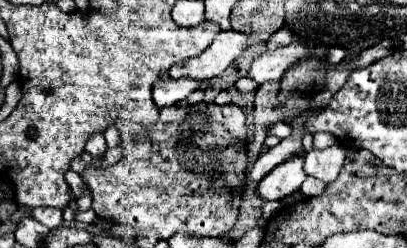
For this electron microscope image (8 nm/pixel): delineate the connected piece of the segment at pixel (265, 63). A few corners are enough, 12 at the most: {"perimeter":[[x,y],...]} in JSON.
{"perimeter":[[299,41],[253,61],[251,79],[259,85],[281,81],[287,69],[309,57]]}

